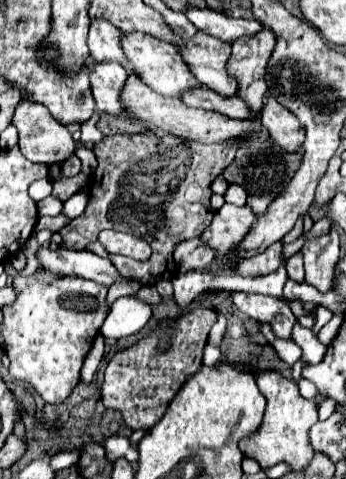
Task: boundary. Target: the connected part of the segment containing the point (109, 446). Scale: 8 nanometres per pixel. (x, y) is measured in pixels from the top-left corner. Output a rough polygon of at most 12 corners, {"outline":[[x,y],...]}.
{"outline":[[103,437],[107,463],[125,457],[135,463],[137,449],[127,437]]}

